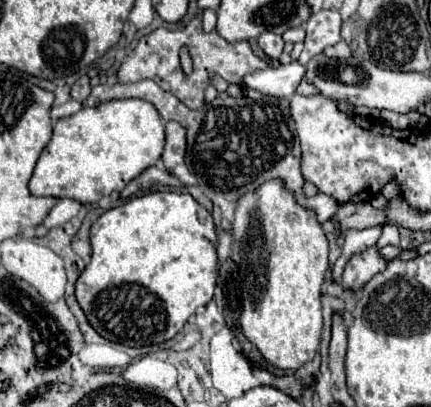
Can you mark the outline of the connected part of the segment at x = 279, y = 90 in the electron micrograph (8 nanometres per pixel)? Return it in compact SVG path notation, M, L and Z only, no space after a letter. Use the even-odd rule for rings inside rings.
M292 61L288 65L276 65L276 67L272 65L272 67L248 73L242 79L242 85L246 89L260 91L262 95L290 99L298 87L300 79L304 77L304 73L306 73L306 67Z

